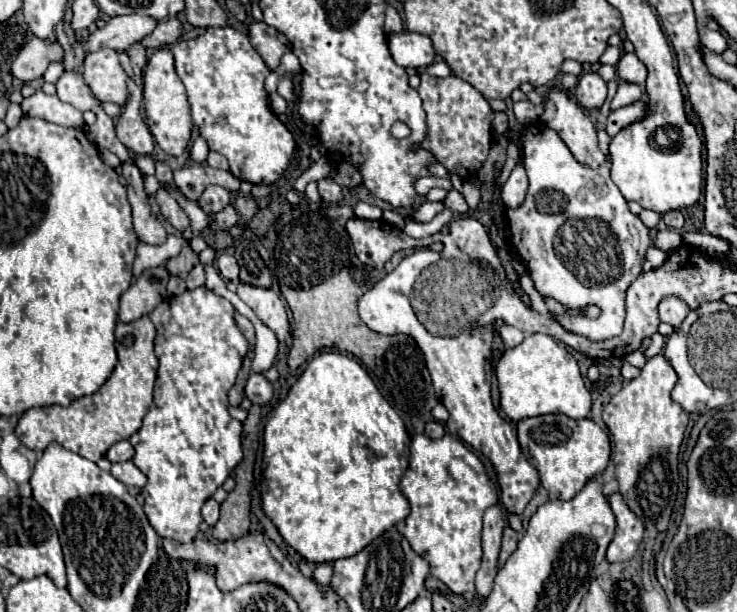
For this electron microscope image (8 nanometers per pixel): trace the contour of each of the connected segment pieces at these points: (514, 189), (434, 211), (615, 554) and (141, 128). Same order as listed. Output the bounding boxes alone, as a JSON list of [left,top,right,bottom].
[[501,164,527,208],[415,202,443,222],[607,492,645,562],[115,78,155,156]]

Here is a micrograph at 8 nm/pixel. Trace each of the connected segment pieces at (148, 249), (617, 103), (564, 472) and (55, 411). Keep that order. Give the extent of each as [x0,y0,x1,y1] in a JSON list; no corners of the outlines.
[[133,236,183,274],[611,82,643,108],[517,414,609,500],[15,316,157,462]]

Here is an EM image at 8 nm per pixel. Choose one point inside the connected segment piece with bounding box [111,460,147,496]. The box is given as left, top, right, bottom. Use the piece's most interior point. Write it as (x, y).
(126, 472)

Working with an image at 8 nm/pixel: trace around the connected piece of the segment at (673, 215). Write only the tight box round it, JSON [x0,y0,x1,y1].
[663,210,685,230]

